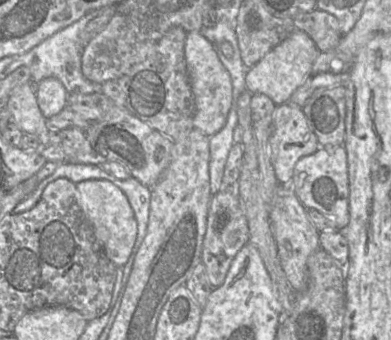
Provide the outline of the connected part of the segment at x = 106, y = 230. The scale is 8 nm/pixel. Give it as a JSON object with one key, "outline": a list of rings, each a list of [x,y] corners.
{"outline":[[[84,180],[76,184],[78,203],[82,213],[90,224],[96,240],[107,258],[117,267],[129,259],[137,236],[137,222],[126,195],[108,180]]]}

